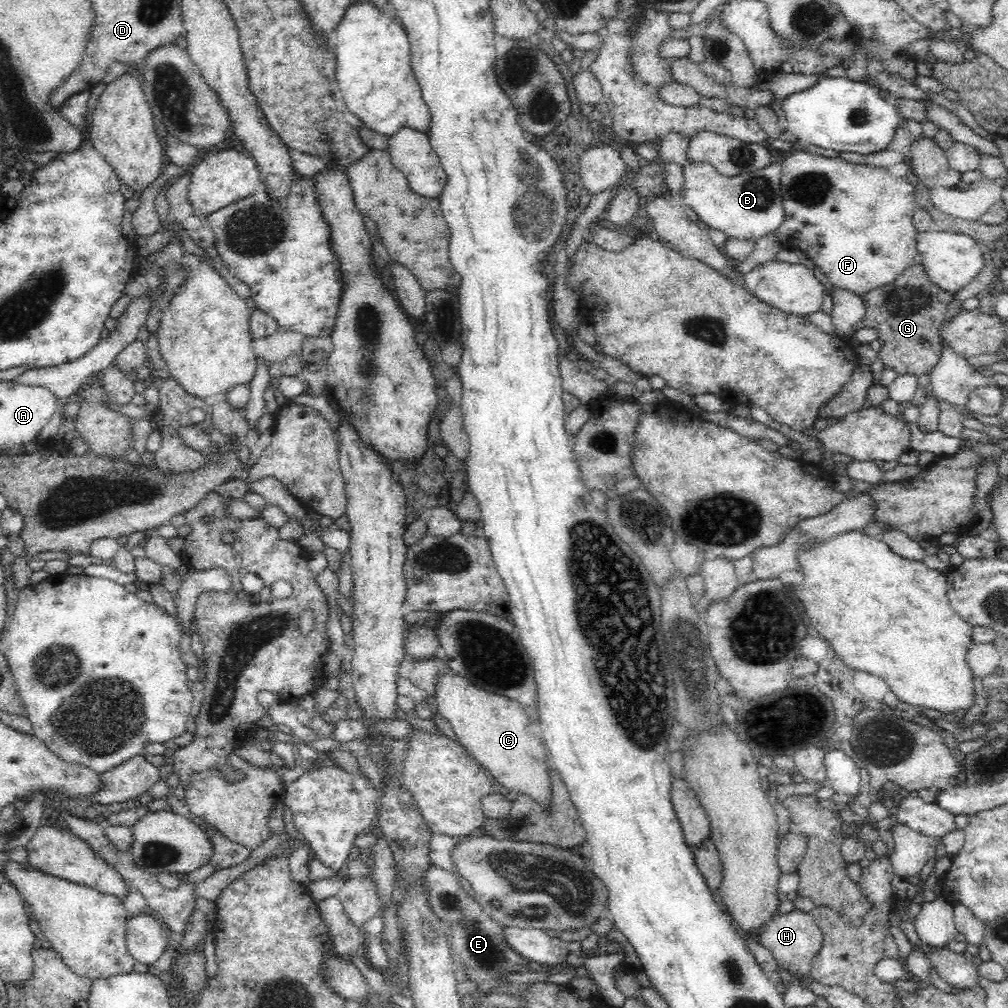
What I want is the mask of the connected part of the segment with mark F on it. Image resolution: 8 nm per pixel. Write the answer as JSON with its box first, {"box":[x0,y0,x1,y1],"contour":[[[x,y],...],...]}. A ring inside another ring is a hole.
{"box":[775,152,918,296],"contour":[[[796,152],[781,163],[781,194],[786,218],[775,231],[783,248],[800,250],[819,266],[832,286],[862,296],[890,284],[915,264],[917,242],[912,218],[918,201],[915,188],[906,178],[895,177],[880,166],[850,163],[840,158],[825,158]]]}

